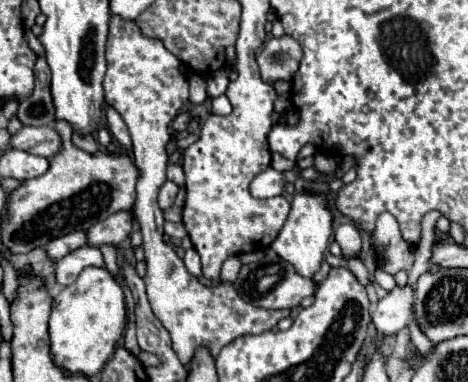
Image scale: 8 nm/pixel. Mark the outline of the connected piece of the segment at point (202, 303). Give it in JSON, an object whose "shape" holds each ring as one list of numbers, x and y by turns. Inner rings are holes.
{"shape":[[111,16,107,38,107,72,103,80,105,102,121,112,131,140,133,158,141,172,137,182,135,220,141,224,143,250,147,260,145,286,153,314,167,328,173,340,173,348,179,360,187,366,195,348,207,346,213,356,235,340,237,336,261,334,271,330,281,318,289,316,289,310,267,310,245,302,231,282,221,282,215,288,203,286,193,274,187,272,183,260,163,240,163,212,157,204,157,192,165,184,167,152,165,146,171,140,169,124,179,114,189,98,187,78,179,70,181,62,163,46,159,38,143,36,141,28,133,20]]}

